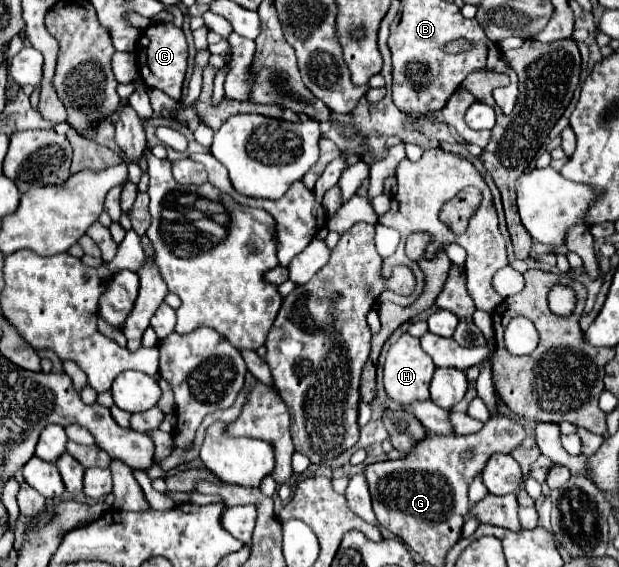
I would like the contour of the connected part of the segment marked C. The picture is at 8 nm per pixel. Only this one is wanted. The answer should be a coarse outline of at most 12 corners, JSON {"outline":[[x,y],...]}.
{"outline":[[143,30],[135,48],[149,88],[181,98],[187,70],[183,30]]}

